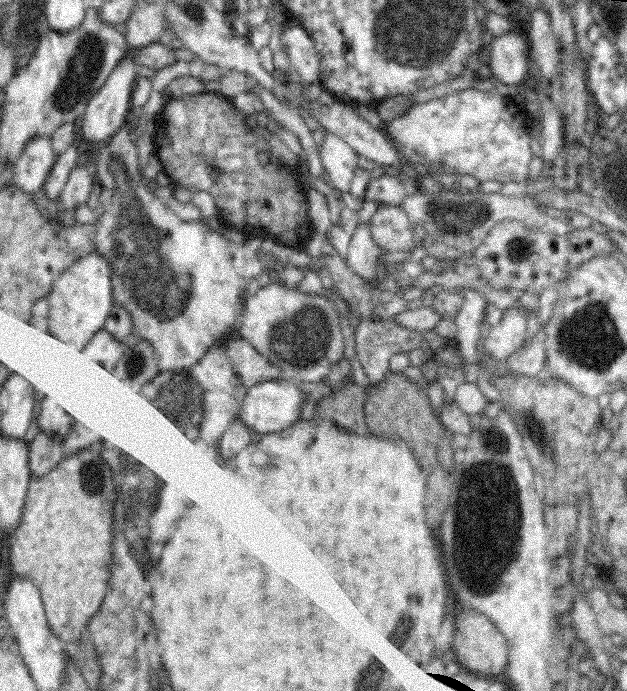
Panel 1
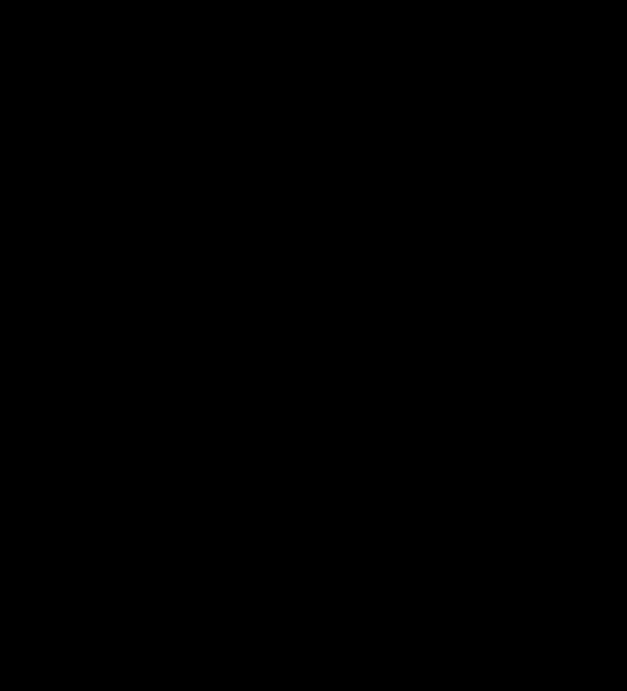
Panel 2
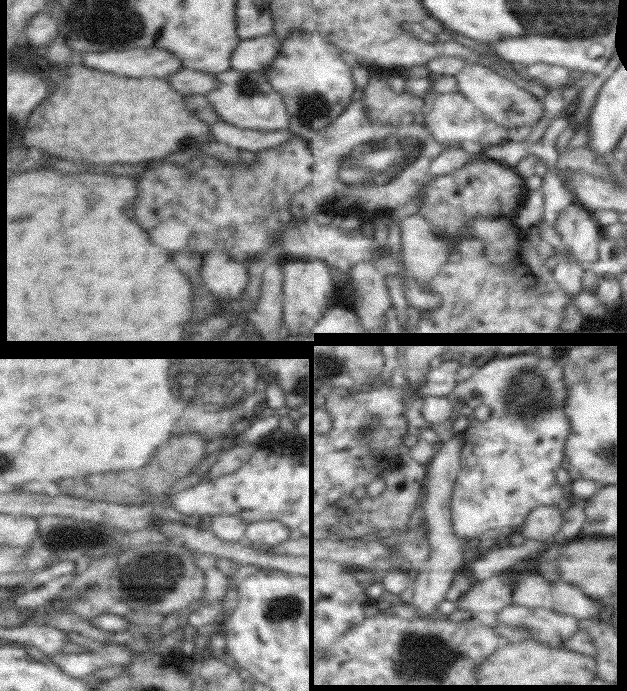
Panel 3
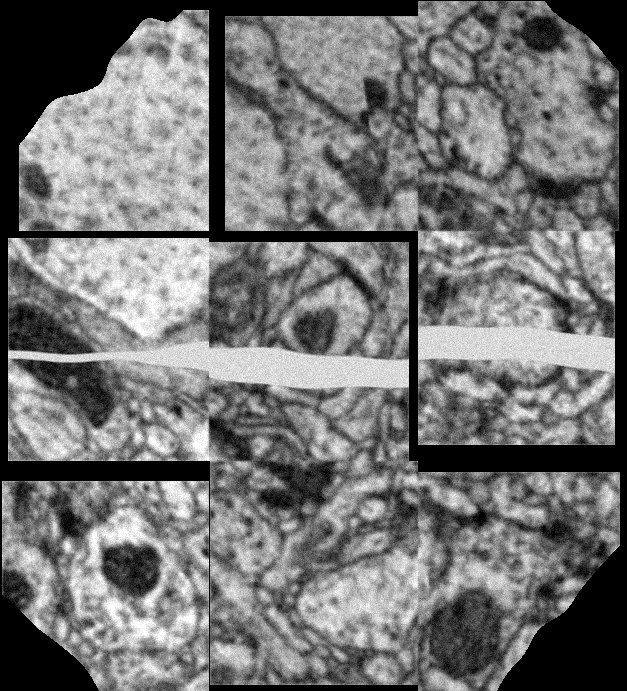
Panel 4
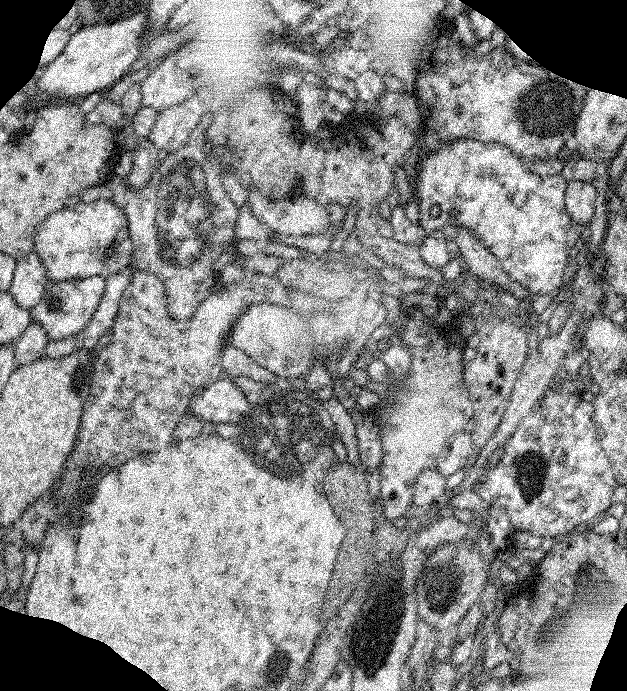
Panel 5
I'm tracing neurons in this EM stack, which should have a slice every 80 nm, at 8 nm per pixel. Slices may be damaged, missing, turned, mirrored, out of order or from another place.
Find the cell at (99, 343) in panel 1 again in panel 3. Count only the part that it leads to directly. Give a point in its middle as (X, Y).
(246, 98)

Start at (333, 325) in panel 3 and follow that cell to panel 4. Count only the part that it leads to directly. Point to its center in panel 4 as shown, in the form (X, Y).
(324, 445)

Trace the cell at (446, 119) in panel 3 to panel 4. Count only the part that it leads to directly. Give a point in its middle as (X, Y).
(560, 234)

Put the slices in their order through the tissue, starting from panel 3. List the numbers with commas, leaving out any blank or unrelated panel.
3, 5, 4, 1

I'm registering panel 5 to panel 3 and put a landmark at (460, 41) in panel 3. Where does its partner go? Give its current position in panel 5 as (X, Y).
(111, 90)

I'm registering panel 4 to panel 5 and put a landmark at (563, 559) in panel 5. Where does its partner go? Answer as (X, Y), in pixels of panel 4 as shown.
(38, 573)

